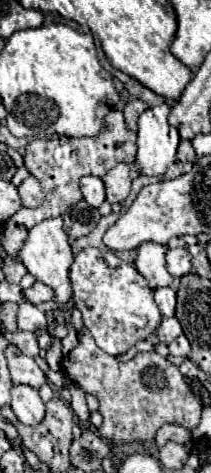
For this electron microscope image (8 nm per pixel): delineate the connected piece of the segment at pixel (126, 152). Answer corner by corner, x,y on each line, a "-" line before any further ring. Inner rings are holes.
112,110
104,118
104,128
92,138
70,138
60,136
52,139
33,139
26,144
24,166
42,184
46,200
42,204
44,218
56,218
68,212
82,200
80,178
94,174
104,176
118,162
134,164
136,160
136,134
126,128
120,110

